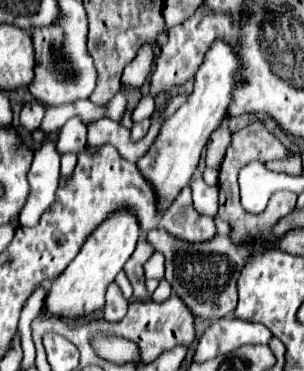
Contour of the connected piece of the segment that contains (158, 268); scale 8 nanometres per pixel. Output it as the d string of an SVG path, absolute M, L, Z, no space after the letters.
M153 252L153 256L145 262L145 276L147 276L147 278L157 278L157 280L163 280L163 274L165 274L163 254Z

